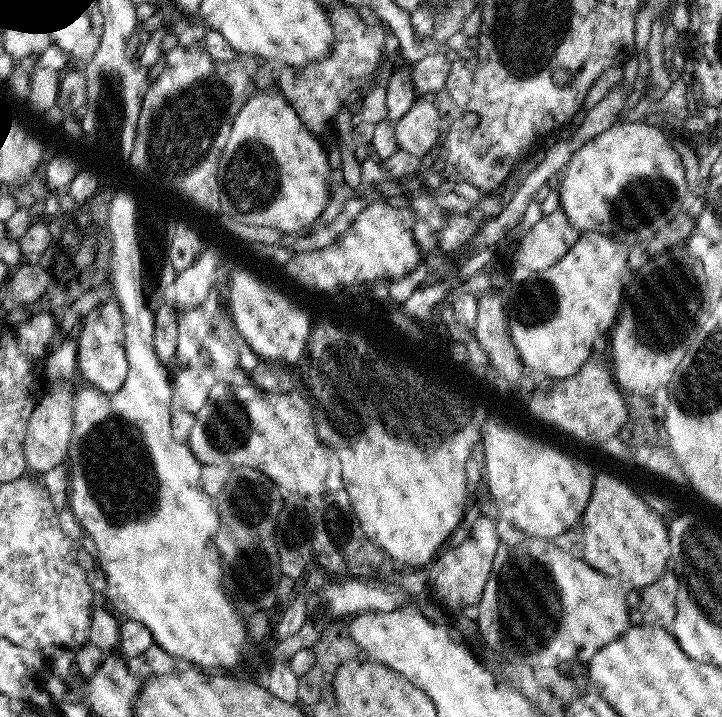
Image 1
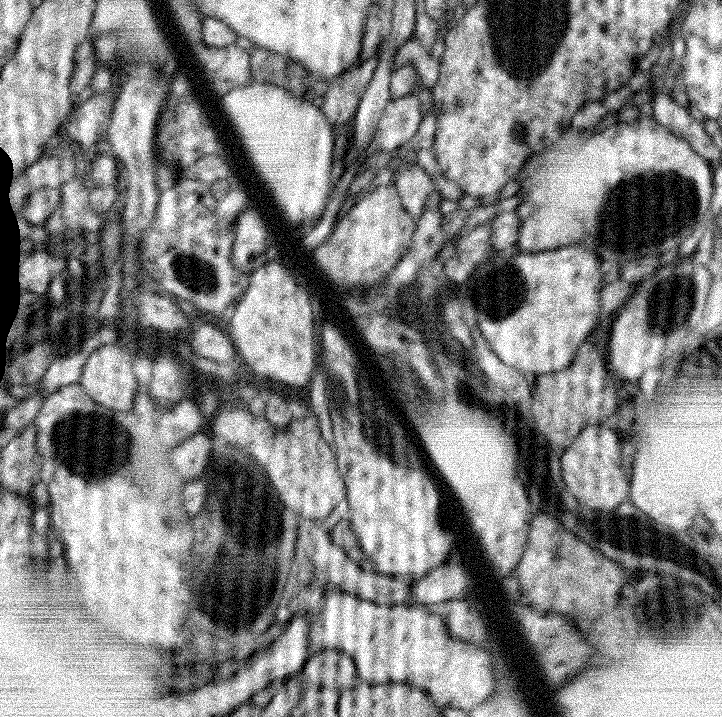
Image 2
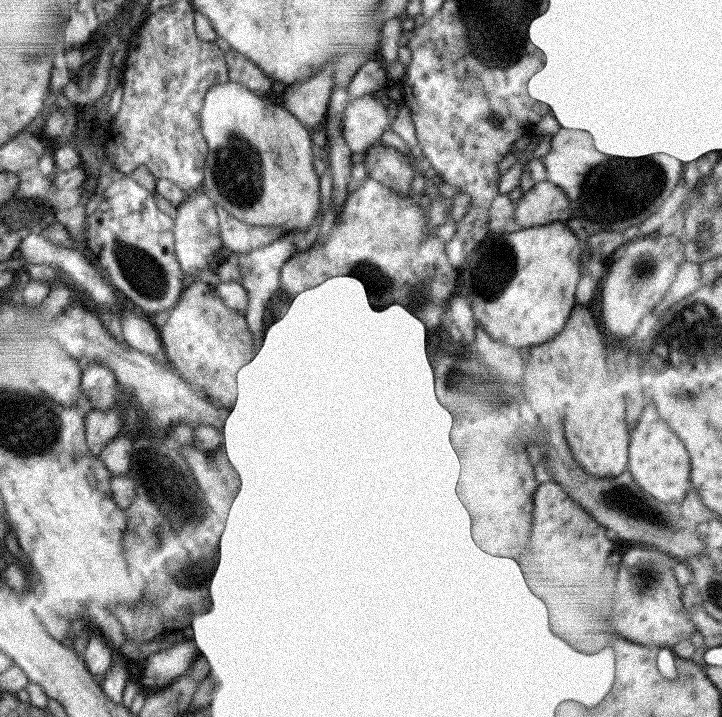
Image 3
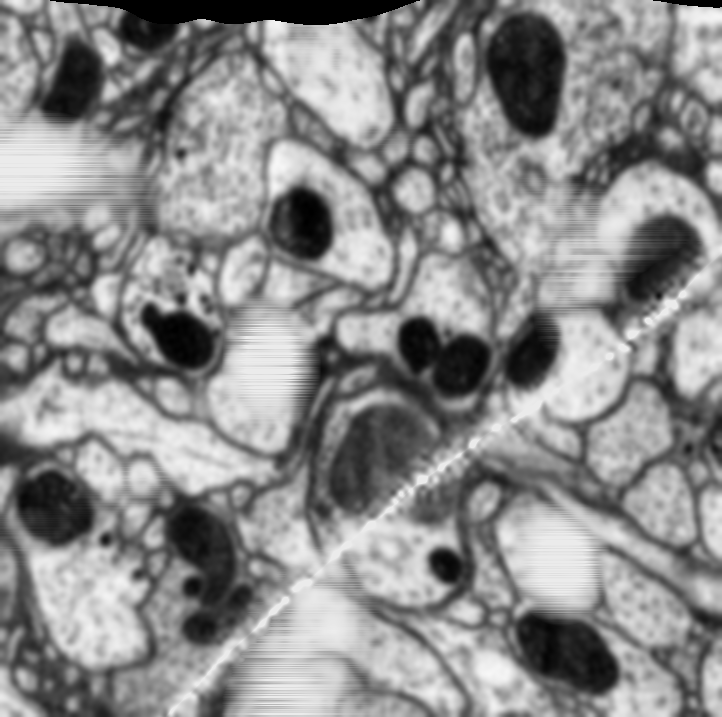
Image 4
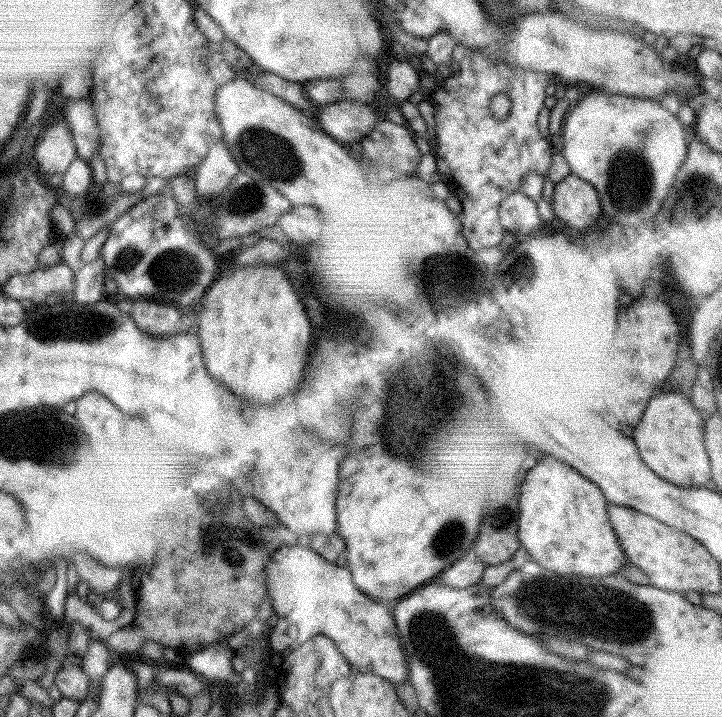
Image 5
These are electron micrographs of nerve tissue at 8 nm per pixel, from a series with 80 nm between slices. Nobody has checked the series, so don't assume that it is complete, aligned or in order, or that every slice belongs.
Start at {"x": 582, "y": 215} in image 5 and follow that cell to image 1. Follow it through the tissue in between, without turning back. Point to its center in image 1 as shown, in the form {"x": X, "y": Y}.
{"x": 551, "y": 239}

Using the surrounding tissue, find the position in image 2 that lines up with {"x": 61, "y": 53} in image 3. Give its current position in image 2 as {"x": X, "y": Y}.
{"x": 85, "y": 44}

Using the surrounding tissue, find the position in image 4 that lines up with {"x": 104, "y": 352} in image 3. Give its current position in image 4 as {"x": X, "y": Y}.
{"x": 149, "y": 433}

